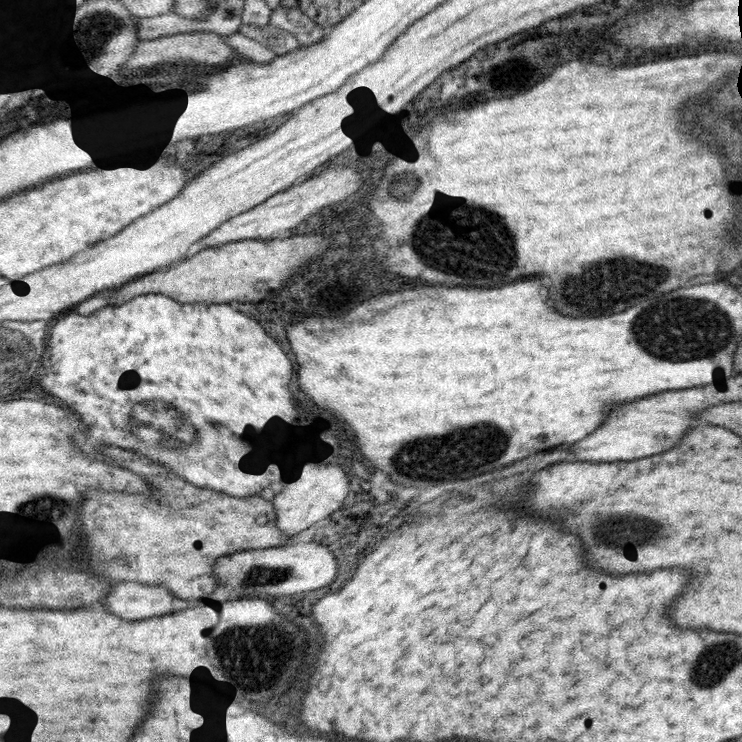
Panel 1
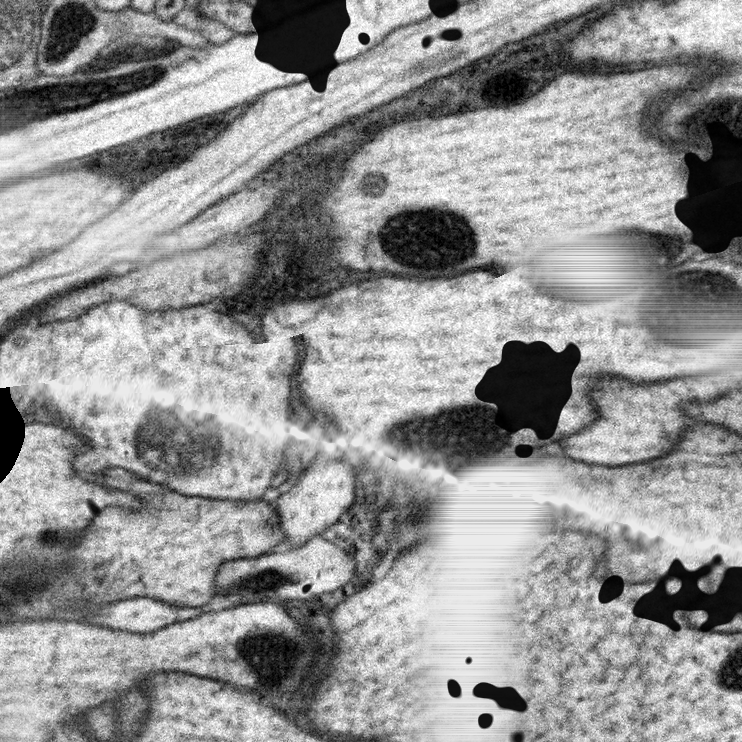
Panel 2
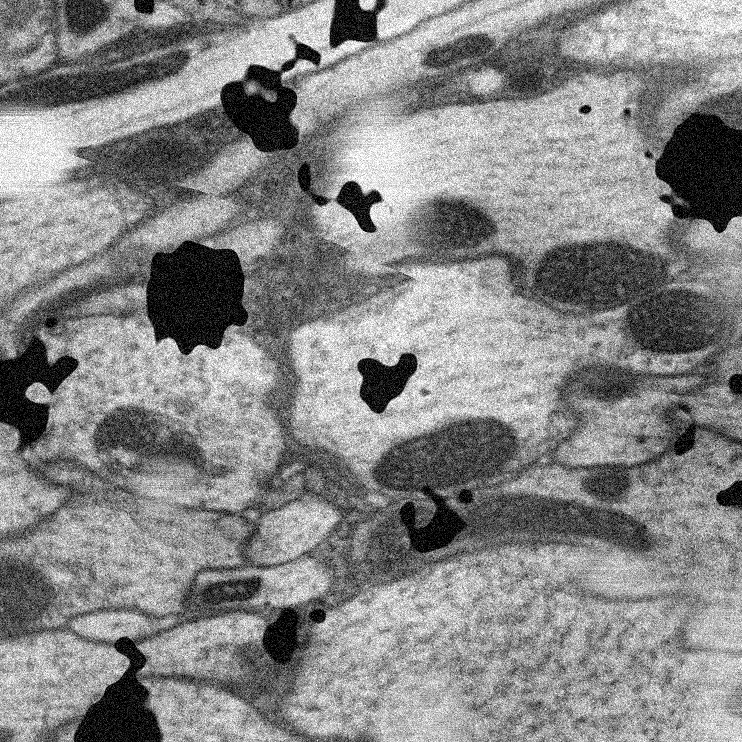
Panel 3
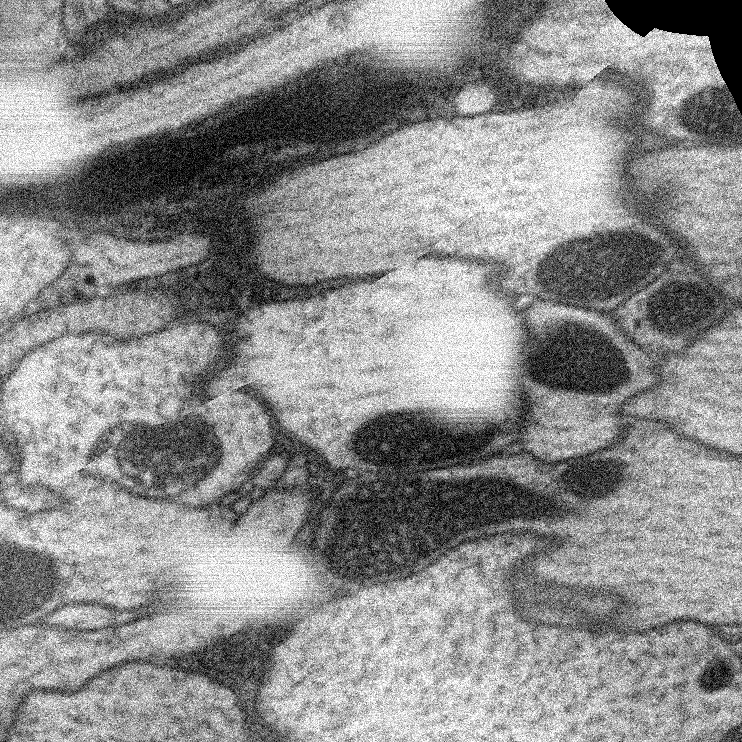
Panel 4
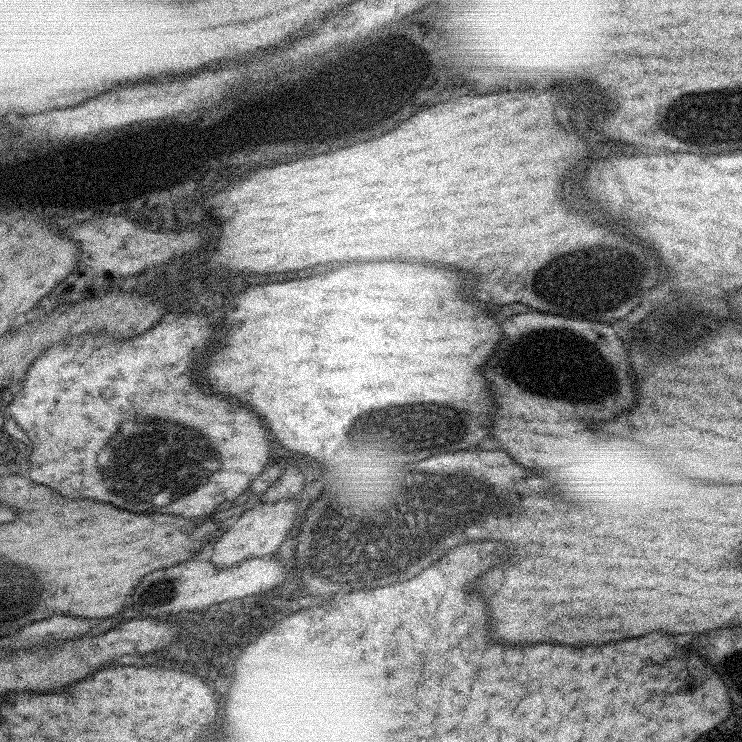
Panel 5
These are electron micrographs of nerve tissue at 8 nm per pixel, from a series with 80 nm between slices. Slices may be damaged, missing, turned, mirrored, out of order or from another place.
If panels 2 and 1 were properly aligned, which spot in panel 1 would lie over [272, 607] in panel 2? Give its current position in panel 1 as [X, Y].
[251, 606]

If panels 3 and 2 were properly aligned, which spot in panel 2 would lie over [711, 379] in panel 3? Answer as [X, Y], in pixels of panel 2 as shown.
[724, 377]

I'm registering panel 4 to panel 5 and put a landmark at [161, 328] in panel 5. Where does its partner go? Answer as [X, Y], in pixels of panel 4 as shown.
[150, 339]

